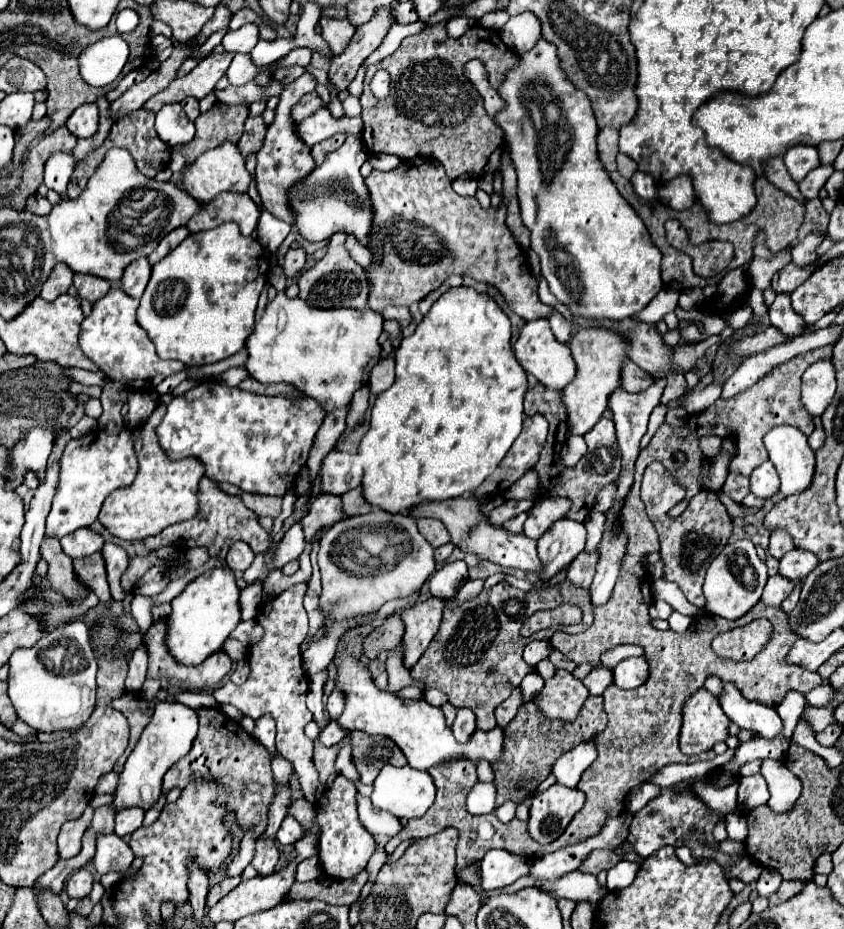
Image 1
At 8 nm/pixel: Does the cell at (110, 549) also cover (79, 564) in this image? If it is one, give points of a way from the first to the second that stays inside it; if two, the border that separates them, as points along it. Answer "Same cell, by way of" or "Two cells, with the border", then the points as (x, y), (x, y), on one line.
Two cells, with the border (101, 552), (103, 554), (104, 564), (106, 565), (107, 579), (112, 599)

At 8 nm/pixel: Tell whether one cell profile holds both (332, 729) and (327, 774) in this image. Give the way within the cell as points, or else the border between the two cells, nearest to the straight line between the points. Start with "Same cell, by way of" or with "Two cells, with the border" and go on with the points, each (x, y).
Two cells, with the border (319, 737), (321, 743), (327, 747), (332, 747), (333, 745), (340, 744)

